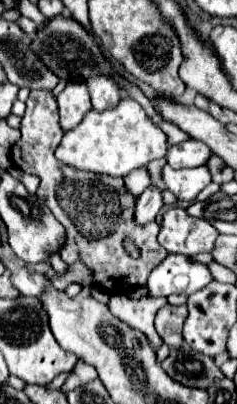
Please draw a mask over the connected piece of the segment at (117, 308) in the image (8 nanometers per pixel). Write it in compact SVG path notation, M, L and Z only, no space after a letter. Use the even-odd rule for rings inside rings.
M111 295L107 307L117 319L121 319L129 327L141 331L149 339L151 347L159 347L163 341L157 335L153 321L155 321L157 311L165 303L167 303L165 297L151 297L149 295L149 297L141 297L141 299L131 299L127 295Z

